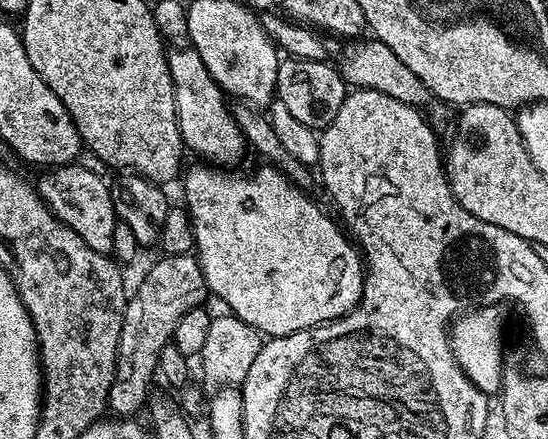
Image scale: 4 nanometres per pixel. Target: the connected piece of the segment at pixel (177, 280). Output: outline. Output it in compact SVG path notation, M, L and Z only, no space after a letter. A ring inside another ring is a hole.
M162 255L160 259L158 264L150 266L149 273L141 280L141 285L134 292L132 289L131 295L125 301L123 326L119 334L117 369L108 392L108 409L121 418L136 415L135 412L142 405L146 405L150 395L149 386L153 376L155 380L158 375L159 354L165 345L172 341L175 326L179 326L179 318L183 318L187 310L202 307L206 303L205 296L210 295L196 255Z

